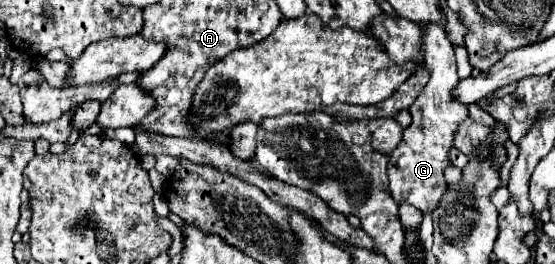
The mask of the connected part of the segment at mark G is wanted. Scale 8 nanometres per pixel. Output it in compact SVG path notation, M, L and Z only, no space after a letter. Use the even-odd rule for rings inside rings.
M428 23L428 29L422 35L422 45L424 67L430 71L430 81L422 95L418 95L418 99L410 107L412 123L404 129L402 141L390 155L388 181L390 193L398 205L406 201L420 213L430 213L434 211L434 207L438 207L442 195L446 195L448 191L444 171L446 167L452 167L448 155L450 149L454 149L454 131L466 121L468 107L464 103L458 103L458 99L452 99L450 95L450 91L454 91L454 85L458 85L460 79L456 75L454 47L448 41L444 29L440 25Z

